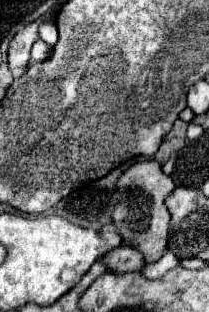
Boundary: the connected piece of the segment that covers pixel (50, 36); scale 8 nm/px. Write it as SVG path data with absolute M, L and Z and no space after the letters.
M51 20L43 22L43 26L39 28L39 34L41 34L41 40L45 40L49 46L55 46L55 42L57 42L57 26Z

